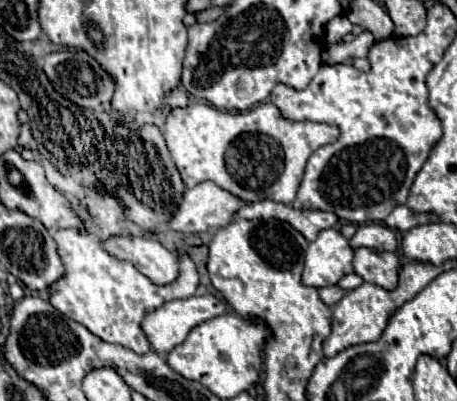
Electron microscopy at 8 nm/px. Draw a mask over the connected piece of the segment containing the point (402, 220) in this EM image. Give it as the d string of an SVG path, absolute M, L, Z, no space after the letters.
M396 205L392 209L392 213L386 217L386 225L390 229L398 229L398 231L408 231L412 229L414 225L422 225L422 223L428 223L428 221L436 221L434 215L414 215L406 205Z

